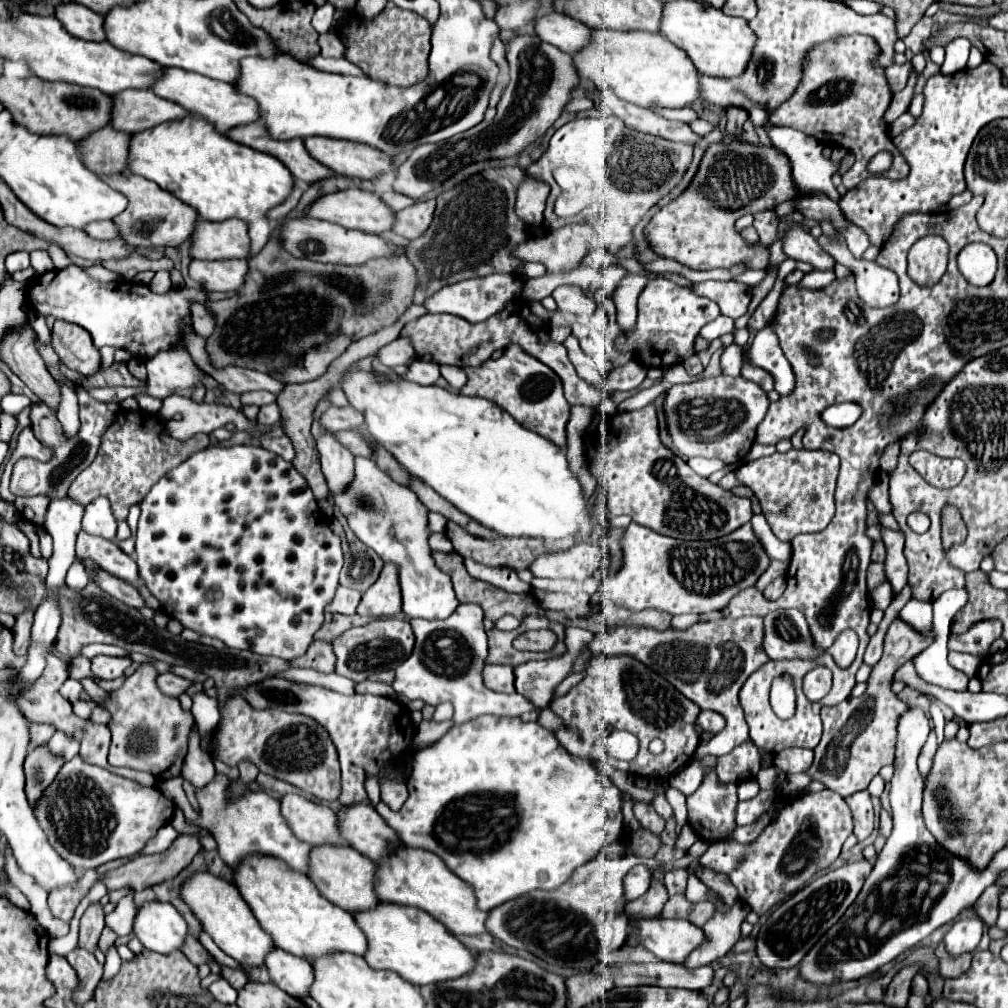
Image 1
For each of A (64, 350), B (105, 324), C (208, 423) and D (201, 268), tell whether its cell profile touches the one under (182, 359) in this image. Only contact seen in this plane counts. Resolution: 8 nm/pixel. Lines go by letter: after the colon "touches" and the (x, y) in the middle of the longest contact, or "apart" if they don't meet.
A: apart
B: touches (165, 349)
C: touches (174, 393)
D: apart

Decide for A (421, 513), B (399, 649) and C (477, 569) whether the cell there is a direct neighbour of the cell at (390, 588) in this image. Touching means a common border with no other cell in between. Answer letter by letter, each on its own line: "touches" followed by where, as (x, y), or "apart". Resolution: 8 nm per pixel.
A: touches (399, 584)
B: touches (382, 617)
C: apart

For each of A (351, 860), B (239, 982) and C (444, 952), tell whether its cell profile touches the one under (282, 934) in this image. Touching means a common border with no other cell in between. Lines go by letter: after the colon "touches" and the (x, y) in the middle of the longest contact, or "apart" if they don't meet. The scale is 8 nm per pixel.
A: touches (325, 897)
B: apart
C: touches (363, 933)

